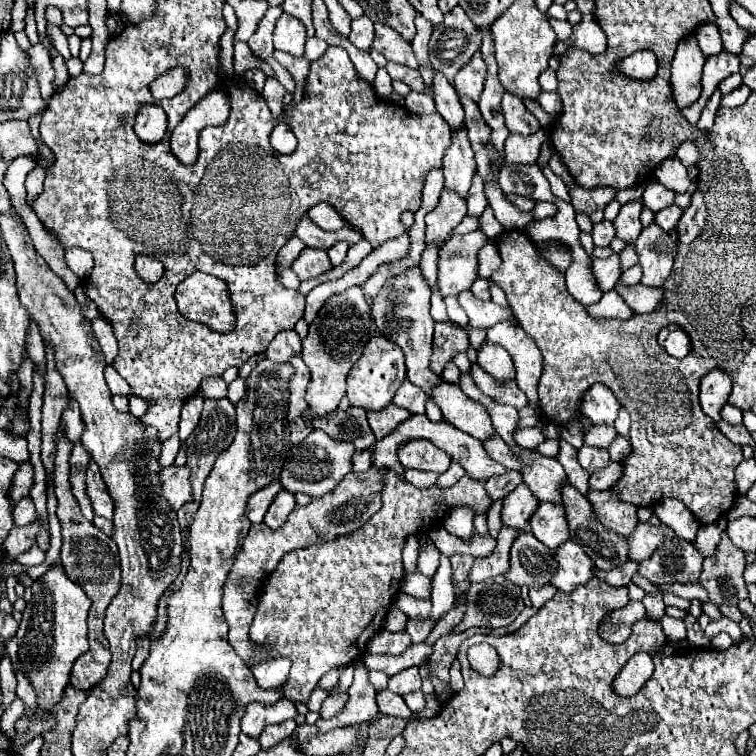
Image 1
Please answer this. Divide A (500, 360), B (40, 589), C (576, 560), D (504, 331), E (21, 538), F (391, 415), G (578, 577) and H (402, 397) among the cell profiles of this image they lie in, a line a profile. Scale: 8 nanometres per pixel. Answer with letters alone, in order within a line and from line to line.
A
B
C G
D
E
F
H

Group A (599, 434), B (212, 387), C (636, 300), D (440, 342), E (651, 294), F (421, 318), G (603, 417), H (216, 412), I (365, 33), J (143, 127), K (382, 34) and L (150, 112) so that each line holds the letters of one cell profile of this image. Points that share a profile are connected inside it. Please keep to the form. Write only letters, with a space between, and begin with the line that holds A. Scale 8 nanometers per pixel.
A
B
C E
D
F
G
H
I
J L
K

